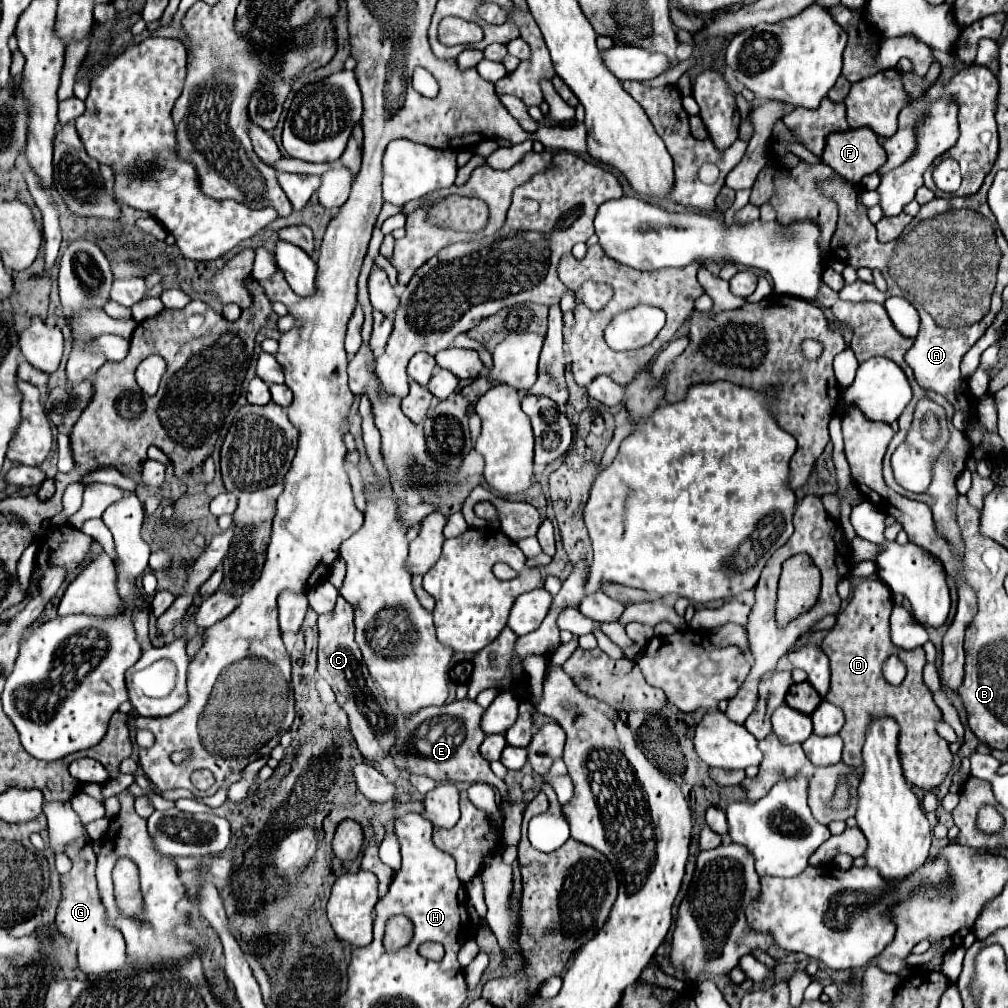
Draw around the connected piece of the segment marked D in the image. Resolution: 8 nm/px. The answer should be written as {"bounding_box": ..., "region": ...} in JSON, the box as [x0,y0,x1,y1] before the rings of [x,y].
{"bounding_box":[822,578,952,790],"region":[[[864,578],[862,582],[858,582],[854,586],[852,598],[848,602],[848,606],[838,614],[838,620],[834,624],[834,628],[826,634],[824,642],[822,642],[822,650],[824,654],[830,658],[830,672],[832,672],[832,680],[830,680],[830,690],[826,694],[826,700],[840,706],[846,714],[846,724],[840,730],[840,738],[844,740],[844,752],[842,752],[842,762],[848,766],[862,766],[862,744],[864,744],[864,736],[866,730],[870,726],[870,722],[878,720],[878,718],[892,718],[898,722],[900,726],[900,734],[898,734],[898,754],[900,754],[900,764],[902,764],[902,772],[908,784],[918,786],[922,790],[934,790],[936,786],[940,786],[952,766],[952,752],[948,748],[948,742],[936,732],[936,722],[940,720],[942,712],[940,708],[934,704],[932,700],[932,692],[928,690],[928,686],[922,680],[922,668],[926,664],[924,658],[924,650],[916,648],[914,652],[900,652],[896,650],[896,654],[900,654],[900,660],[906,666],[906,678],[902,680],[900,686],[892,686],[886,682],[884,674],[882,674],[882,666],[888,660],[888,656],[892,654],[892,642],[890,642],[890,624],[888,624],[888,616],[892,612],[892,592],[890,588],[878,580],[878,578]]]}

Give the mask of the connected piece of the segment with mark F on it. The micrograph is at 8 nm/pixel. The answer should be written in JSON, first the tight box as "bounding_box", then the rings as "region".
{"bounding_box":[822,126,886,184],"region":[[[862,126],[830,134],[826,138],[822,162],[844,180],[858,184],[866,174],[876,172],[886,162],[886,154],[878,136],[868,126]]]}

